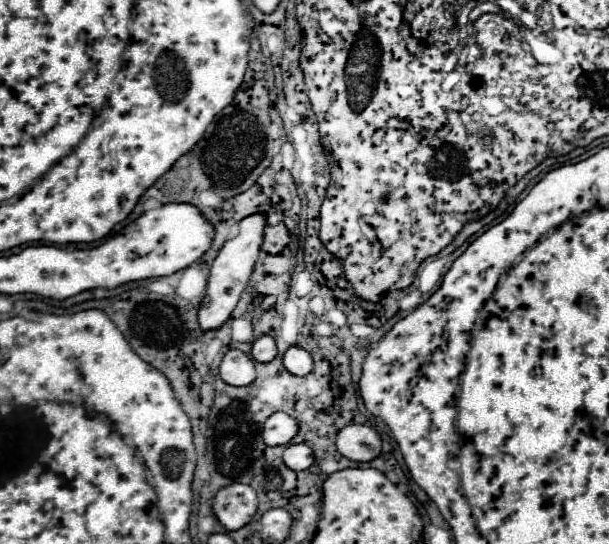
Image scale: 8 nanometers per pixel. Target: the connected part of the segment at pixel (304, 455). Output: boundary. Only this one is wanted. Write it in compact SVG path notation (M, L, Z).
M303 443L301 445L289 445L285 449L283 461L293 471L305 471L305 469L309 469L313 465L313 451Z

